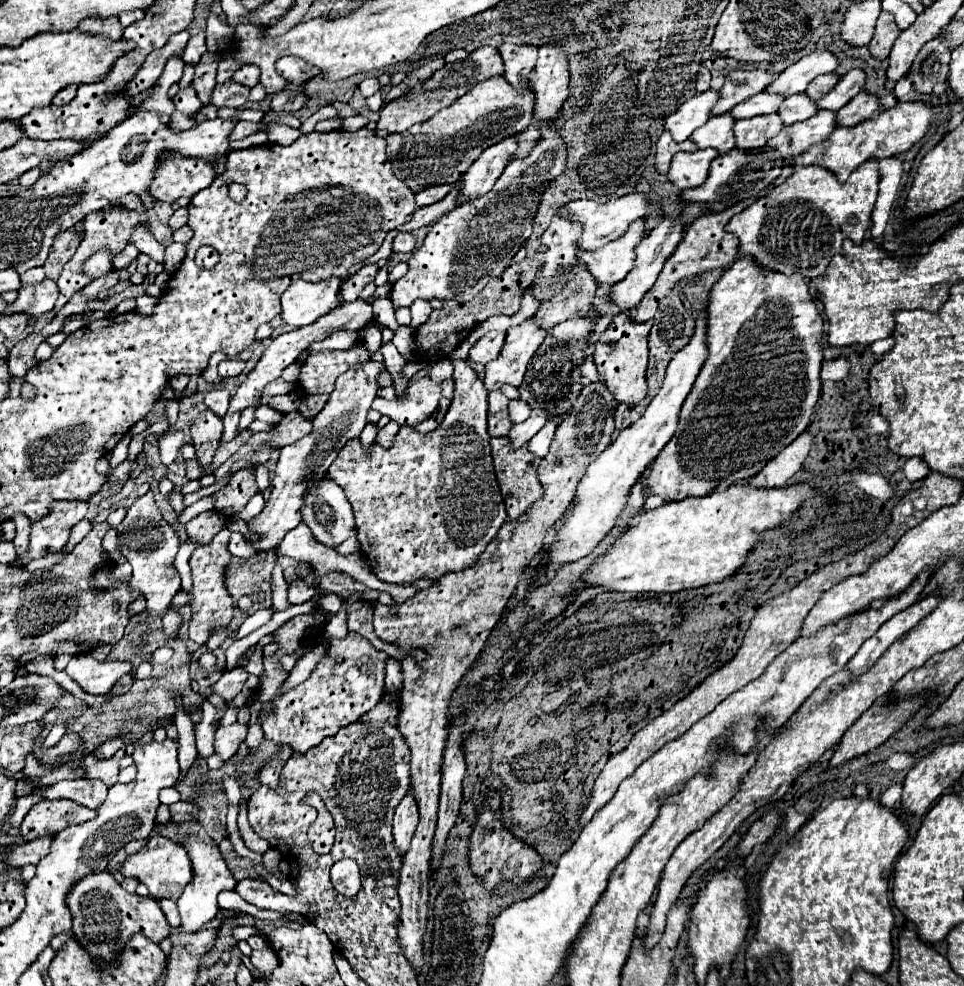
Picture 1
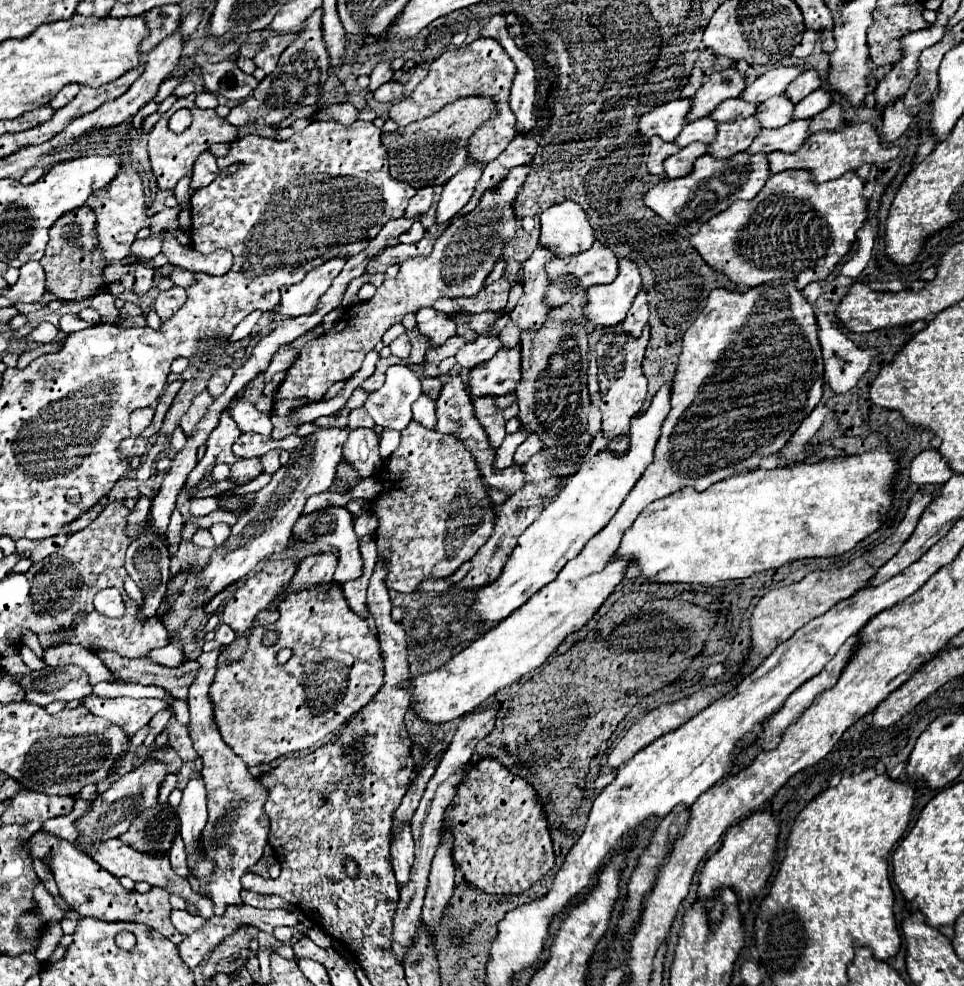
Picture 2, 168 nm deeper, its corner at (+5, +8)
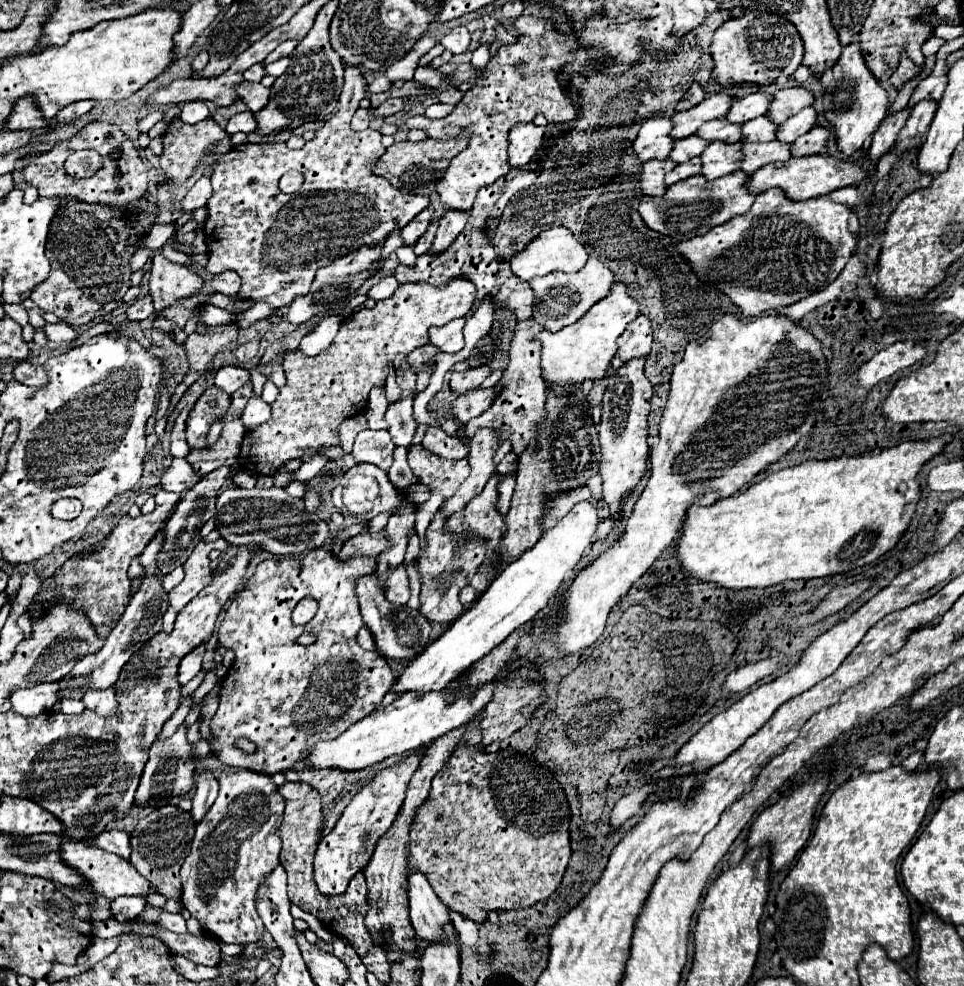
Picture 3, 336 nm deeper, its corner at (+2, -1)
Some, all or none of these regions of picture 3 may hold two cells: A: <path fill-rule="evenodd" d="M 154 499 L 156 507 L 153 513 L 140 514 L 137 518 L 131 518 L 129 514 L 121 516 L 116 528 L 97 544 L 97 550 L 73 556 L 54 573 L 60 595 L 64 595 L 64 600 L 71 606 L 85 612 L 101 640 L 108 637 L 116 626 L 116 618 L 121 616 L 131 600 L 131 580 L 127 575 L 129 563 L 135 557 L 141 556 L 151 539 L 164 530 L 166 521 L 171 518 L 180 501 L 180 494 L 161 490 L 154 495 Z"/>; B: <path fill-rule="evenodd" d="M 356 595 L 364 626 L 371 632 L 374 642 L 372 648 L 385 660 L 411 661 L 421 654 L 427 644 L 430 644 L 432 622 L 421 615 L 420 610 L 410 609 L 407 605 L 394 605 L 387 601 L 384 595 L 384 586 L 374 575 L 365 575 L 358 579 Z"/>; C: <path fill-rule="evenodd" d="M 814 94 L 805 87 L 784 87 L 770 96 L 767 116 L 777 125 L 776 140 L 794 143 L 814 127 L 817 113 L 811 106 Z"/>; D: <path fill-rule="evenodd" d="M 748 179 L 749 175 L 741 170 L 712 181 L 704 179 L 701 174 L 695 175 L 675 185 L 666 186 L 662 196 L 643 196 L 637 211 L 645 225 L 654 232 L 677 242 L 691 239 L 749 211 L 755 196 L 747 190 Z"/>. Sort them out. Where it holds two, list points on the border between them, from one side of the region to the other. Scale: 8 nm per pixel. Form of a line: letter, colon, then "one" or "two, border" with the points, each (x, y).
A: one
B: one
C: two, border (810, 106), (805, 106), (777, 126)
D: one

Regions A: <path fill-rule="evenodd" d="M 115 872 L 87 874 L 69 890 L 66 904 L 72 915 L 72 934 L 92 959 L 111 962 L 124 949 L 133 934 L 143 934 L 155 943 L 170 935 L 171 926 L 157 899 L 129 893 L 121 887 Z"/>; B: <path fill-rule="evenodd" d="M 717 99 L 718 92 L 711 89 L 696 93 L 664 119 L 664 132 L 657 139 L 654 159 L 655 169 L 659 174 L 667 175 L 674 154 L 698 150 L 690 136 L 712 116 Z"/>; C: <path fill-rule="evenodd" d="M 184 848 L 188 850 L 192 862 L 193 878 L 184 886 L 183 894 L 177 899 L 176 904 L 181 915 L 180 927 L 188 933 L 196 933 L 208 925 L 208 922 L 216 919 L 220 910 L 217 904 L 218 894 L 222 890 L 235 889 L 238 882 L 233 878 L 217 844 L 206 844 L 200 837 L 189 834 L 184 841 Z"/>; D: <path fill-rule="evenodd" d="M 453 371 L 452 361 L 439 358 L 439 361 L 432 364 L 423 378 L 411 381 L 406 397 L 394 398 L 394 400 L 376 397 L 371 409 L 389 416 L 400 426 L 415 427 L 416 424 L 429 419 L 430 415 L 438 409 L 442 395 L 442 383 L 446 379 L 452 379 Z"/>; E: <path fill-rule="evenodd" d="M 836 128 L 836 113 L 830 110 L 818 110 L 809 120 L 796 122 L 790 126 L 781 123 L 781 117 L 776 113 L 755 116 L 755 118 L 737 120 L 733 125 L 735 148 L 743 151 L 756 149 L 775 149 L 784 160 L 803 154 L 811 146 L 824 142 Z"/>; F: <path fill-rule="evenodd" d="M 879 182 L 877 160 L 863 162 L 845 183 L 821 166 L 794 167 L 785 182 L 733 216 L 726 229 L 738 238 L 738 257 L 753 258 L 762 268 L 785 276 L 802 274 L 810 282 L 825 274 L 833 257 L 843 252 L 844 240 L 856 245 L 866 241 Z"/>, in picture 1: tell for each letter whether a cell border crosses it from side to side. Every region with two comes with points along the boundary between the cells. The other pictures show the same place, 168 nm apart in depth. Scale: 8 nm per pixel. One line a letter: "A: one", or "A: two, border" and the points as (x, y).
A: one
B: two, border (664, 130), (676, 141), (689, 139)
C: one
D: one
E: two, border (784, 126), (766, 142), (766, 147)
F: one

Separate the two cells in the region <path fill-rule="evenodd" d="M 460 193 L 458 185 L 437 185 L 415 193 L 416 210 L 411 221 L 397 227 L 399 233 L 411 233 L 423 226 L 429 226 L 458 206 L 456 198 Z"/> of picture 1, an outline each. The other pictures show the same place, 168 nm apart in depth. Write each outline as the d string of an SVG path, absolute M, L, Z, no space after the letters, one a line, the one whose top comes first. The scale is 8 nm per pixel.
M437 185L425 188L421 192L416 192L415 205L418 208L433 205L434 202L439 202L439 200L445 198L453 188L454 185Z
M454 185L453 190L449 191L449 194L447 194L445 198L442 198L442 200L439 200L439 202L434 202L433 205L422 208L416 207L411 221L398 226L397 232L411 233L418 228L423 228L423 226L429 226L435 223L436 220L442 218L447 212L451 212L451 210L458 206L456 202L458 193L460 193L460 187Z

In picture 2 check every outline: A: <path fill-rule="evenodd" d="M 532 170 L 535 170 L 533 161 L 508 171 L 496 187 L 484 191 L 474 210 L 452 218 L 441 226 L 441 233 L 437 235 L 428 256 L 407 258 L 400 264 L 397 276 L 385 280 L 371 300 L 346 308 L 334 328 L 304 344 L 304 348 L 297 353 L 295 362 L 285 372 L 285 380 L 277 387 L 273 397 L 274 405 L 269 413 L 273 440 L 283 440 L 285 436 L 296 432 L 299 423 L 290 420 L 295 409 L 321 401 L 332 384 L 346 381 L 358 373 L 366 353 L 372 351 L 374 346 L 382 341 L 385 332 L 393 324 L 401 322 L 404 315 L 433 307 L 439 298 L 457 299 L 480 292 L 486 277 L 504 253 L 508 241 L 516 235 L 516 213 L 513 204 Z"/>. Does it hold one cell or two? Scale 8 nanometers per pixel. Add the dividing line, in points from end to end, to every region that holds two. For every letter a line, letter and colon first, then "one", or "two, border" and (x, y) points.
A: one

